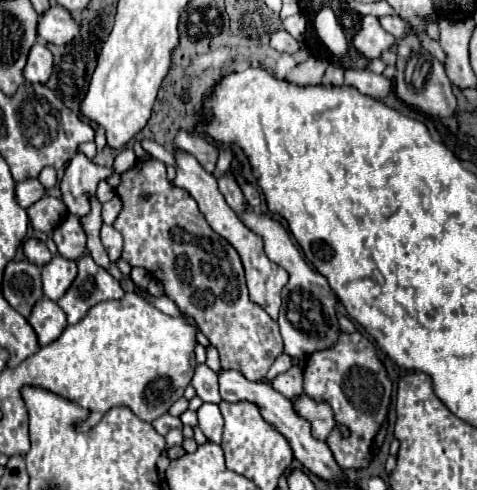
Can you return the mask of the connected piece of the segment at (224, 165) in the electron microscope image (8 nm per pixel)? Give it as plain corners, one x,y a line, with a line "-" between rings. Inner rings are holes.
222,149
222,151
220,151
218,165
216,165
216,171
214,171
216,177
220,177
220,175
224,175
224,173
228,171
228,167
230,167
230,163
232,163
232,157
234,157
232,149

